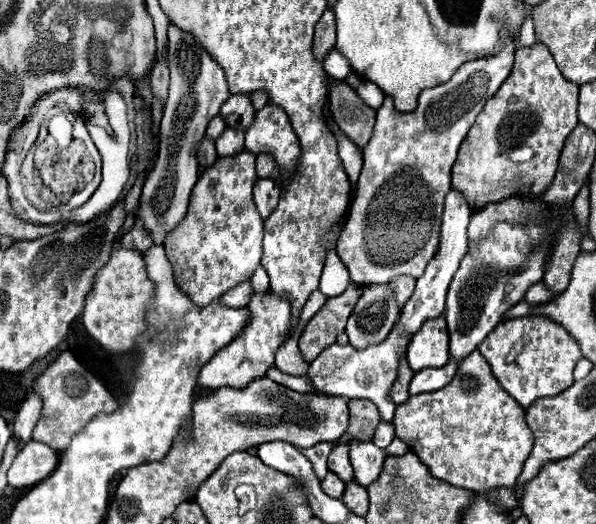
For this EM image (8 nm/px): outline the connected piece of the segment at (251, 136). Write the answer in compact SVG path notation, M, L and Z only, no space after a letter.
M266 105L256 113L254 123L246 129L246 149L252 153L272 153L280 167L280 177L288 179L298 161L298 139L280 107Z

